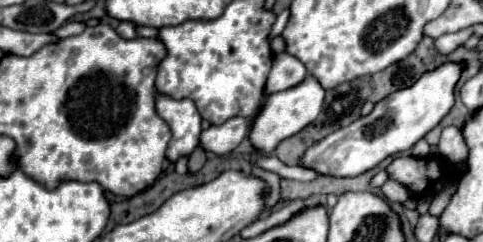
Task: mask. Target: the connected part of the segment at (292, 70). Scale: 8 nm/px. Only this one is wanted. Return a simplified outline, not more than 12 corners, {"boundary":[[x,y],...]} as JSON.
{"boundary":[[289,53],[275,55],[265,93],[301,83],[307,69]]}

